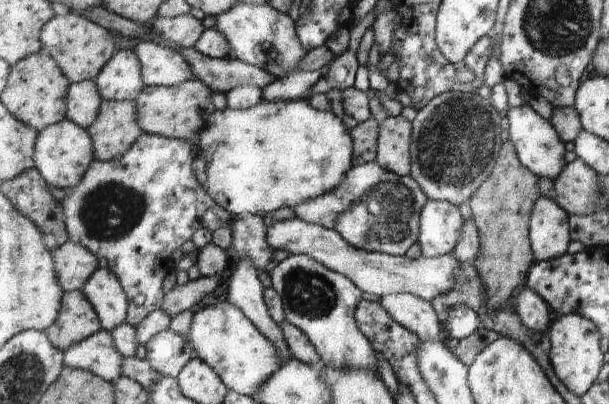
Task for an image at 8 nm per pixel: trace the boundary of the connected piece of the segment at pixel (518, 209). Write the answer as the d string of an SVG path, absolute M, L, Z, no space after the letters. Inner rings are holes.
M506 139L492 175L470 197L472 219L479 232L480 245L473 266L485 284L485 305L490 311L500 309L509 300L514 288L524 282L524 276L531 269L535 256L532 256L533 246L528 240L528 220L541 193L538 183L538 176L520 161L516 147L510 139Z

